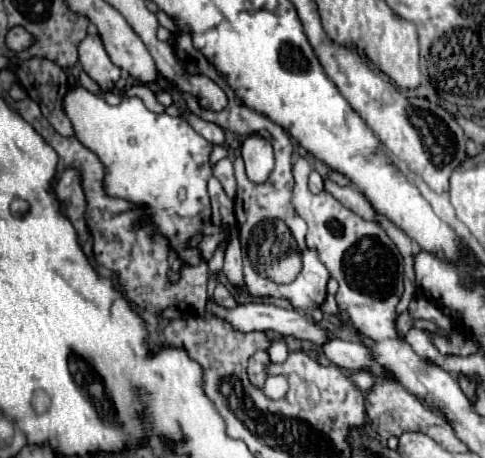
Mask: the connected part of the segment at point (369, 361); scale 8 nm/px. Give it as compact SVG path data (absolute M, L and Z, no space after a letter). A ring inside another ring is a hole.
M331 339L327 345L321 345L323 355L337 367L357 371L363 367L369 367L375 377L391 377L383 365L379 365L373 355L359 343L359 341L343 341L343 339Z

